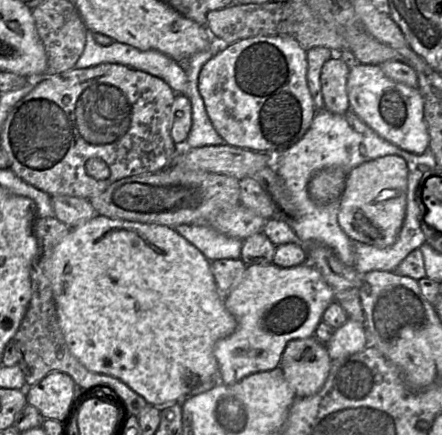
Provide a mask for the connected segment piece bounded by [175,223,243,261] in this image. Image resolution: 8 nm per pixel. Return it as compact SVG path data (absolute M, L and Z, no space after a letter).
M207 223L182 224L175 230L197 247L209 261L239 259L243 241L220 233Z

